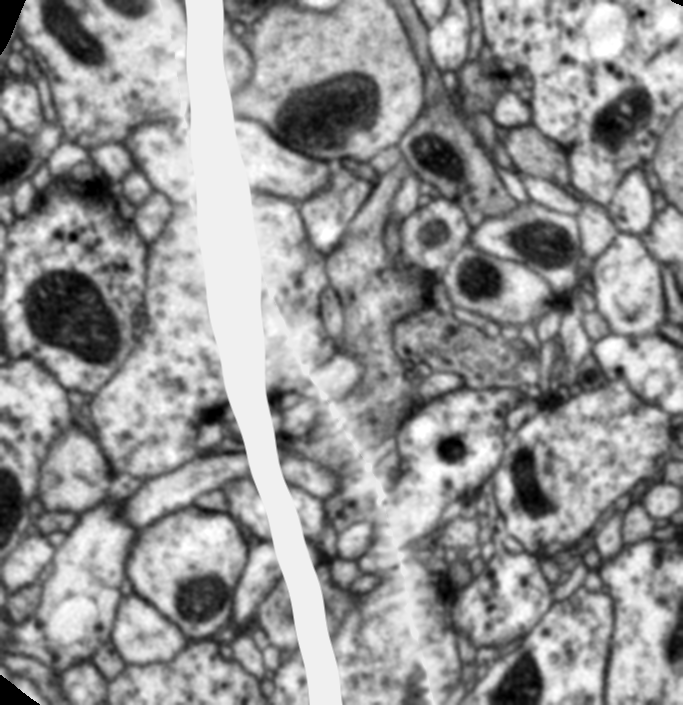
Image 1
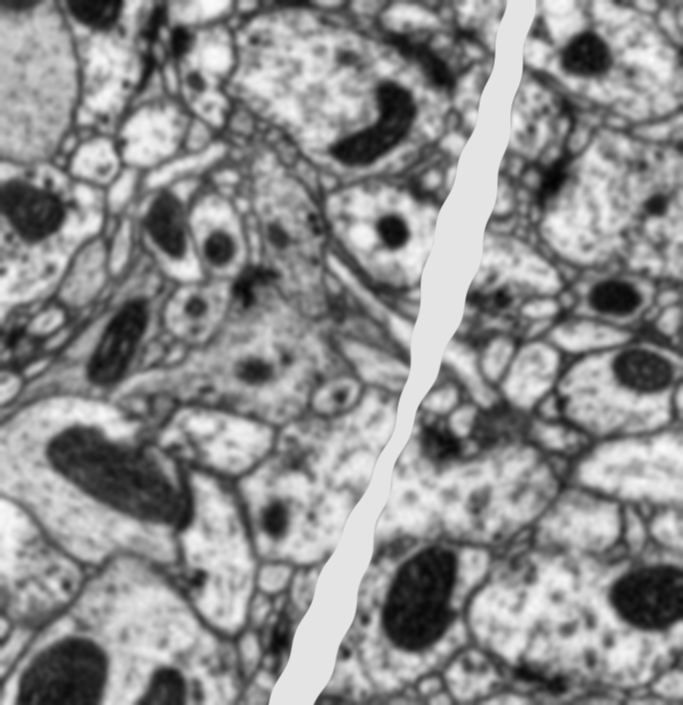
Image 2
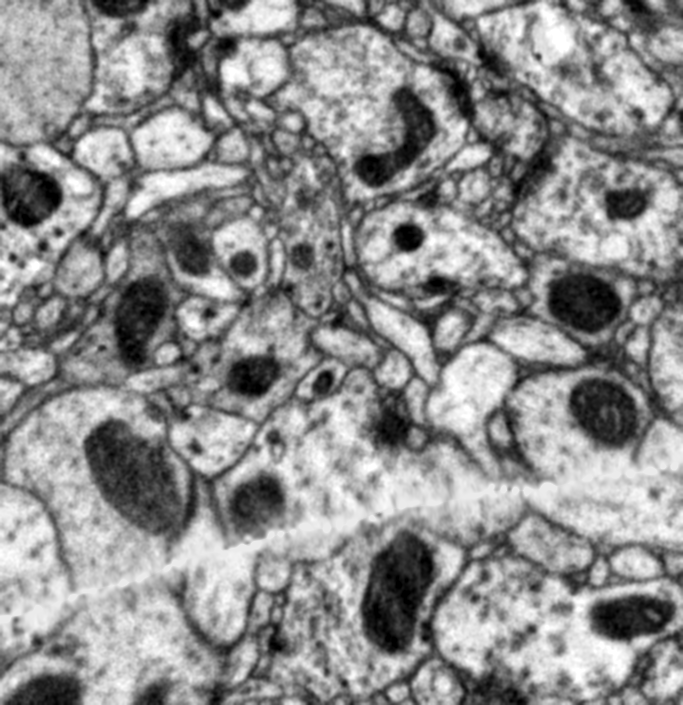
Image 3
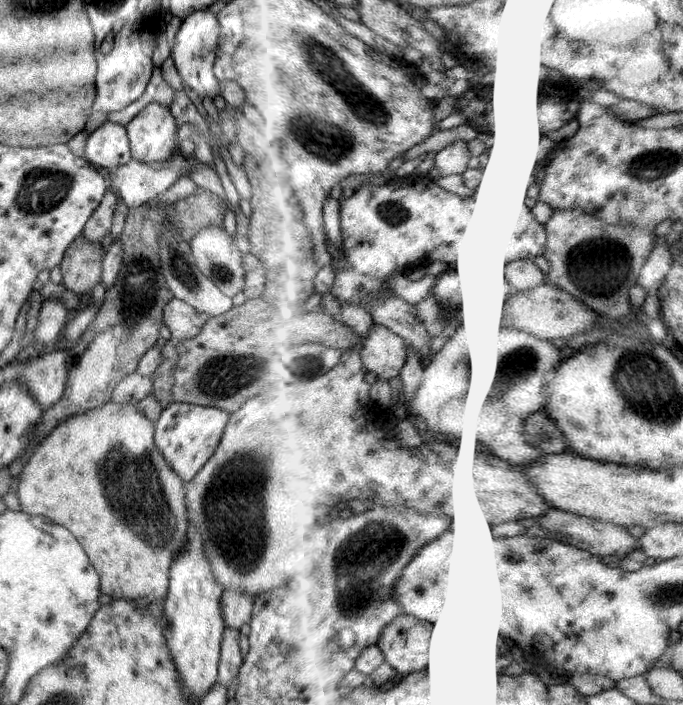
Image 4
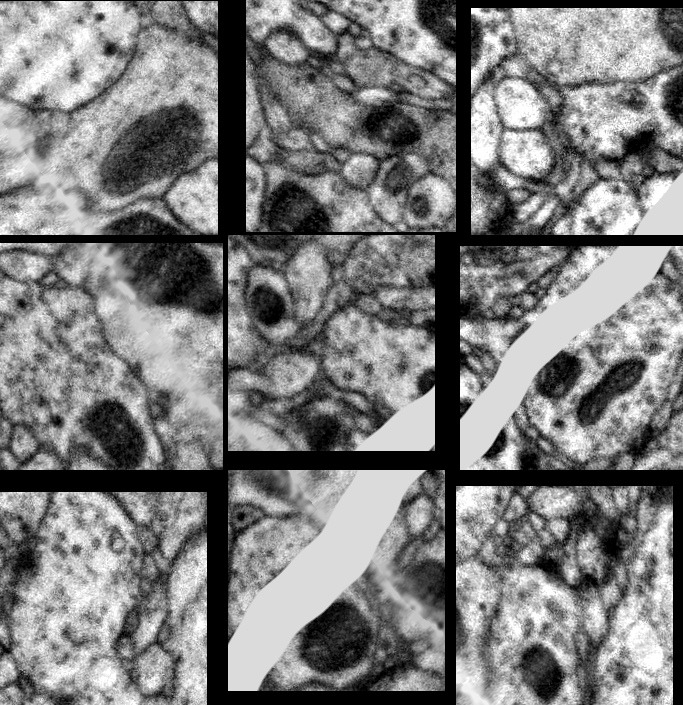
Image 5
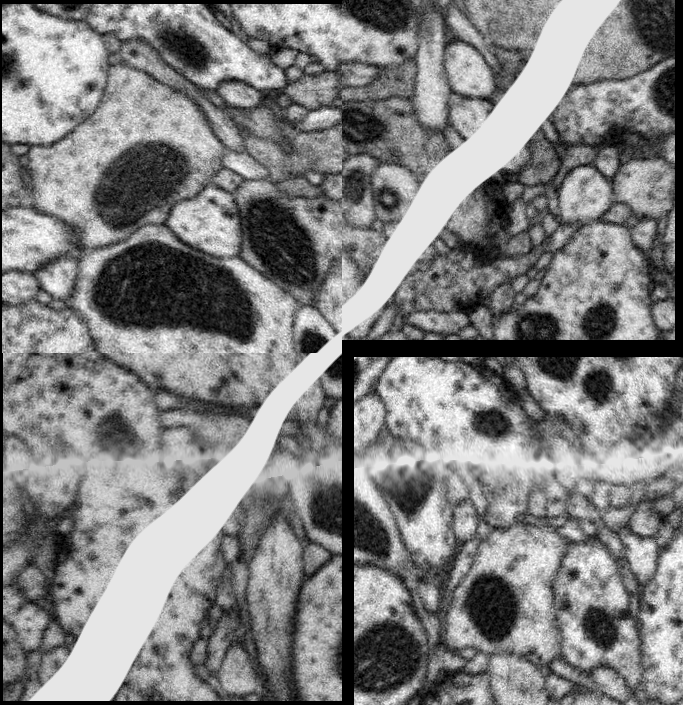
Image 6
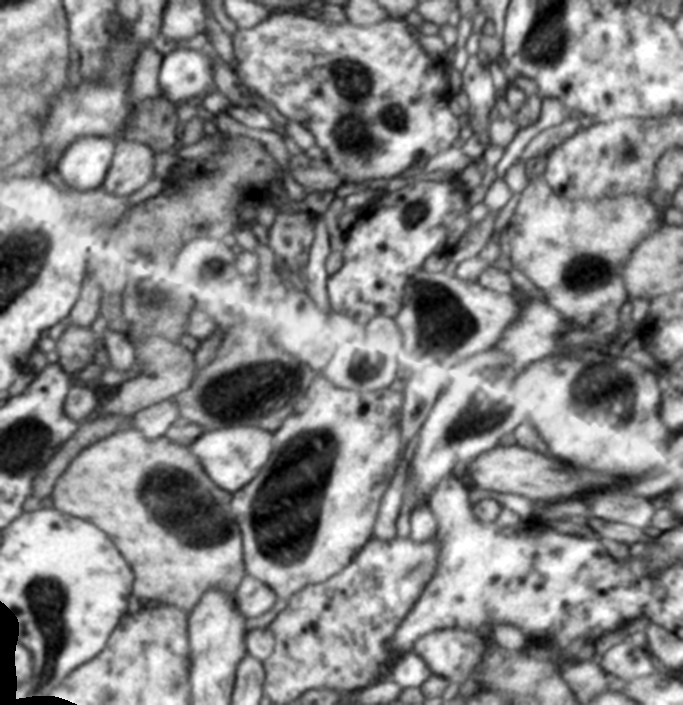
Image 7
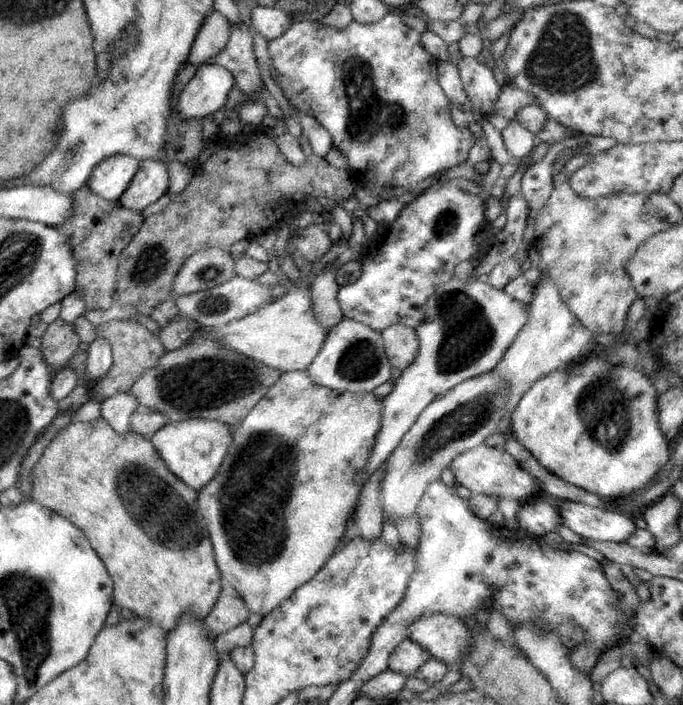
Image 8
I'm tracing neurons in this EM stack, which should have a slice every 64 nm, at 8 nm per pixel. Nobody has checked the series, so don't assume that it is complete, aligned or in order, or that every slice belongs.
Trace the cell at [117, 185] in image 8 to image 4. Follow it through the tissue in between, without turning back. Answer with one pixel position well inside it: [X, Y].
[108, 145]

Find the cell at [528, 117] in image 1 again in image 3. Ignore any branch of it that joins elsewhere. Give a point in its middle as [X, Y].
[48, 315]

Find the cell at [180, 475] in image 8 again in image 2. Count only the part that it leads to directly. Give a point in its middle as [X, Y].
[220, 444]

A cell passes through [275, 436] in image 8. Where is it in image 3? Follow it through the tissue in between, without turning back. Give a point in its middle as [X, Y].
[336, 461]

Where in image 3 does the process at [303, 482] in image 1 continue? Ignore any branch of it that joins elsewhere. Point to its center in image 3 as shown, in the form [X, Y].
[450, 325]

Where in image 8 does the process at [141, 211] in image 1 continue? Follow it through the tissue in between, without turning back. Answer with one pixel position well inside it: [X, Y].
[230, 609]

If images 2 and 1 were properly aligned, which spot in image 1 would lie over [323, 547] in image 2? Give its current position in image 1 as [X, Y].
[155, 271]

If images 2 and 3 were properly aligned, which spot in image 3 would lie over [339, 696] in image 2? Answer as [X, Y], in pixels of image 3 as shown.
[309, 685]

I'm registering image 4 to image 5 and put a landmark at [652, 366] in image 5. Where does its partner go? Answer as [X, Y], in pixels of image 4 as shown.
[302, 20]

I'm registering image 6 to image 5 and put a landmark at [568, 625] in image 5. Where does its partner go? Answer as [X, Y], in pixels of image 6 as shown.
[620, 579]

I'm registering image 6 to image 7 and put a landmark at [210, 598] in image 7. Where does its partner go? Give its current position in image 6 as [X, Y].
[40, 224]

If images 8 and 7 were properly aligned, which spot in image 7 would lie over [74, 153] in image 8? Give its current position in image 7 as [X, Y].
[50, 140]

